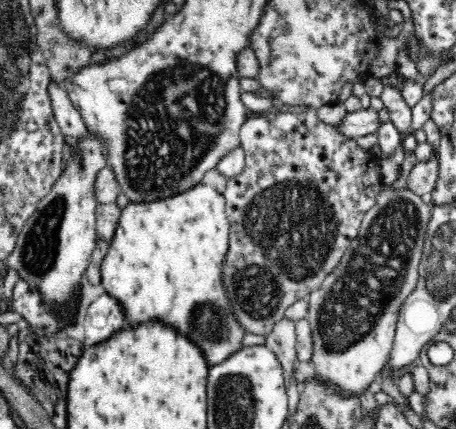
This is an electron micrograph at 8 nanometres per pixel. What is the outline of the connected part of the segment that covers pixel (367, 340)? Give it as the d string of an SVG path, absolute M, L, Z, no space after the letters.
M384 186L373 207L365 212L359 233L350 241L343 254L323 283L307 295L309 302L308 323L312 328L315 376L333 382L345 394L357 394L368 387L372 380L379 380L380 370L394 346L399 310L409 294L418 285L418 267L422 259L424 237L431 210L409 187Z

